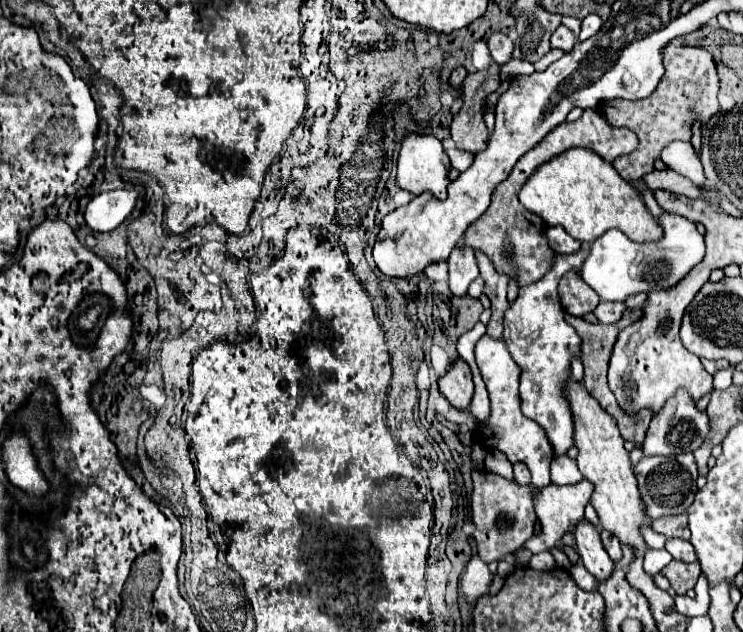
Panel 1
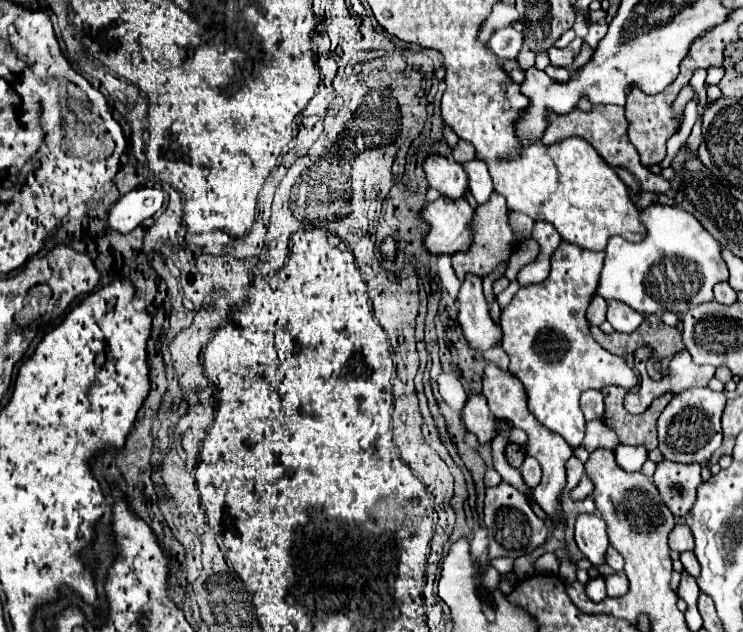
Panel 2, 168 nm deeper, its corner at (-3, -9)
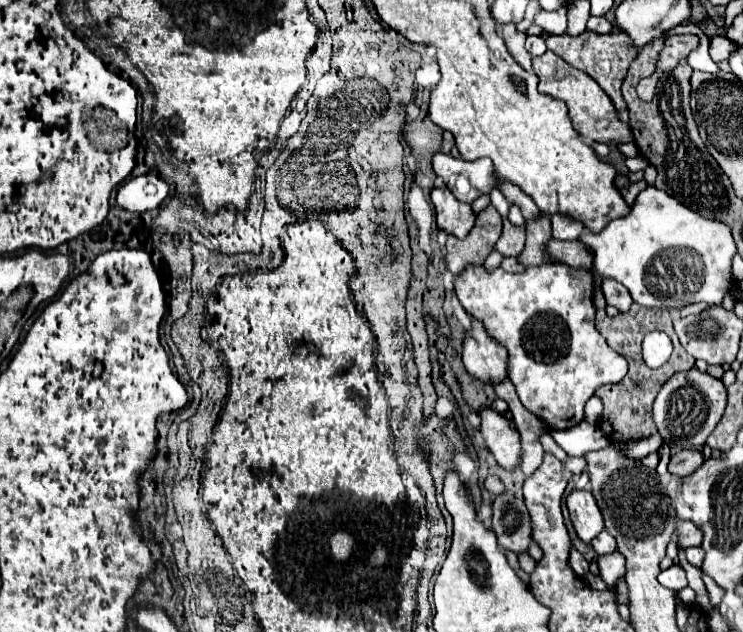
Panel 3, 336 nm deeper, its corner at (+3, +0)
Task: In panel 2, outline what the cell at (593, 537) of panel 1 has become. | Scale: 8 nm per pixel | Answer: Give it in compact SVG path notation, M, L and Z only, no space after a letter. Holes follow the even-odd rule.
M596 513L578 515L574 537L576 537L578 549L594 567L604 565L608 537L606 537L606 523L600 515L596 515Z

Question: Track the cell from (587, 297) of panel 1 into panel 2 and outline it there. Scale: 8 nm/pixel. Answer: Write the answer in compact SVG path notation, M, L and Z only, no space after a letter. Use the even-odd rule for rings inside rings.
M594 295L590 305L588 305L588 311L586 311L586 319L590 325L596 325L596 323L604 323L606 319L606 301L600 299L600 295Z

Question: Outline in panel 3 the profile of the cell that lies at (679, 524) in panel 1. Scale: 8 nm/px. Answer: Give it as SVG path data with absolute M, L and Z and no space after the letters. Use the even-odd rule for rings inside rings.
M678 522L676 532L678 532L678 542L684 548L702 544L702 530L698 526L694 526L692 522Z

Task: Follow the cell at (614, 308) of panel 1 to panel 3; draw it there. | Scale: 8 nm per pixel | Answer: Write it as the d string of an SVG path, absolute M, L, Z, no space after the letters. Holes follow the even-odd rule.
M606 278L602 282L602 292L604 292L604 298L606 298L606 304L610 306L616 306L620 312L626 312L632 304L632 298L628 294L628 290L616 282L614 278Z

